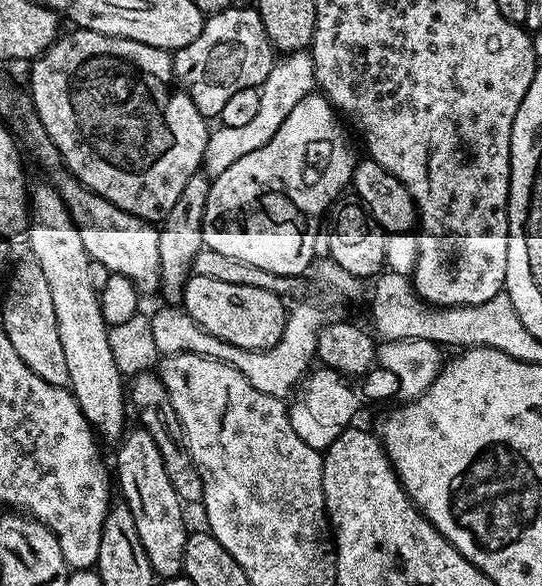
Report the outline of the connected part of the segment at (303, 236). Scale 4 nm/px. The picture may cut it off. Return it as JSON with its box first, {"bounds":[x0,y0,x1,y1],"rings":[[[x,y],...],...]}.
{"bounds":[203,93,357,276],"rings":[[[312,93],[301,97],[301,101],[297,101],[297,105],[293,105],[293,109],[289,109],[289,117],[285,117],[285,121],[281,121],[281,129],[277,129],[277,133],[273,133],[273,137],[269,137],[269,141],[265,145],[261,145],[261,149],[253,149],[253,153],[245,153],[245,157],[241,157],[237,161],[233,161],[233,165],[229,165],[229,169],[225,169],[221,174],[211,179],[211,188],[209,189],[209,201],[205,205],[205,217],[203,218],[203,246],[209,250],[217,250],[222,256],[236,258],[237,261],[248,262],[249,265],[255,265],[259,269],[268,270],[269,273],[281,275],[302,276],[306,267],[315,259],[315,242],[319,239],[319,222],[323,219],[323,214],[327,211],[327,206],[342,193],[348,190],[351,174],[355,171],[357,162],[357,154],[351,148],[351,143],[347,140],[347,135],[343,132],[343,127],[339,124],[340,116],[337,114],[331,102],[327,100],[327,96],[322,93]]]}

